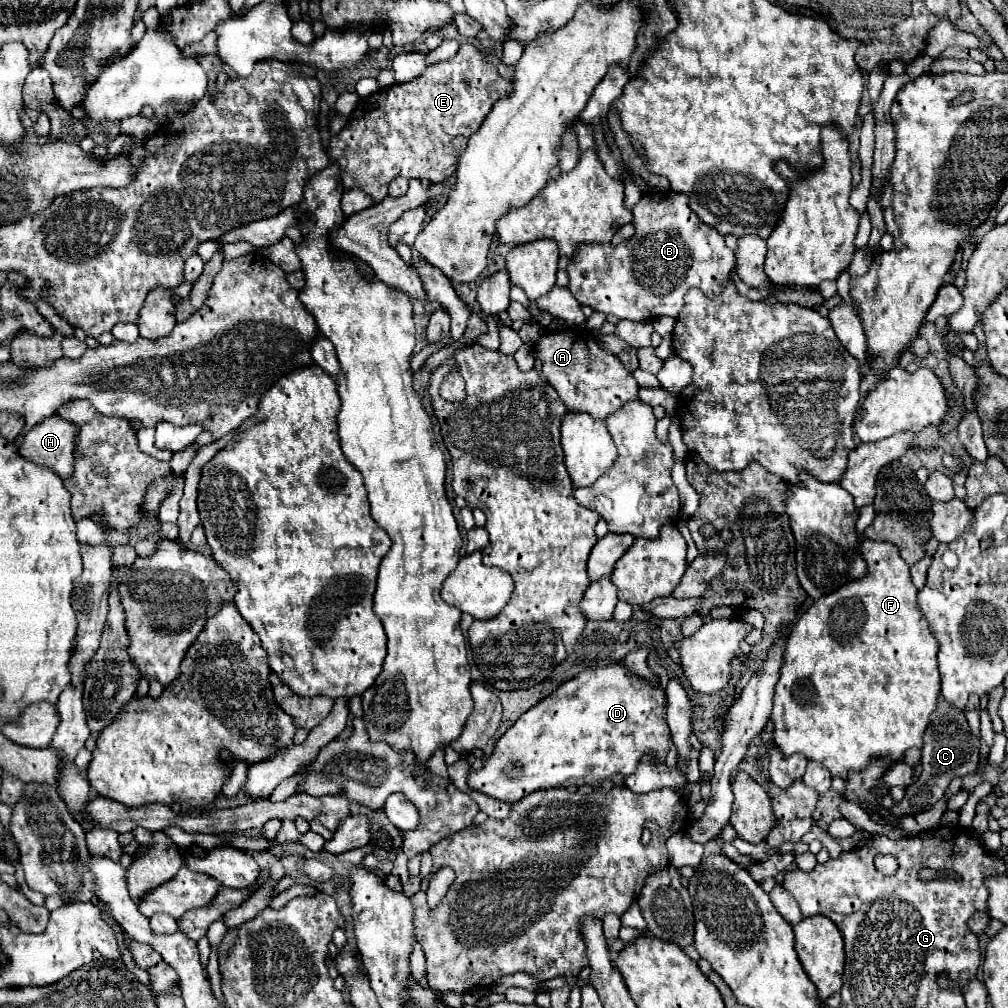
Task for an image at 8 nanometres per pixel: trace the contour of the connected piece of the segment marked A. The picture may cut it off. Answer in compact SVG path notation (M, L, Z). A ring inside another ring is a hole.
M568 329L558 333L550 331L544 333L536 343L534 355L542 361L548 383L556 389L562 403L570 411L584 411L594 419L604 421L608 415L618 411L620 405L638 399L640 387L634 381L632 373L620 363L620 359L598 347L598 341L592 337L592 333L580 329Z

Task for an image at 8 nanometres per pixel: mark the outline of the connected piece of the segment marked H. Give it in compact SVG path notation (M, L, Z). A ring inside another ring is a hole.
M56 415L36 423L20 445L20 457L52 469L60 479L72 477L72 449L76 427Z

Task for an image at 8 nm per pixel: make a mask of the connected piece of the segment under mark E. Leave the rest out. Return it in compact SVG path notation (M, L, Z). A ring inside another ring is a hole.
M464 43L452 59L428 65L420 77L380 89L376 97L360 99L344 129L330 139L326 149L330 161L340 165L344 191L356 187L370 195L374 203L380 203L388 195L390 181L396 177L424 179L432 183L452 177L456 173L458 159L466 149L468 137L482 125L492 105L504 97L504 93L508 93L508 85L510 81L498 75L496 67L488 61L488 55L482 49Z

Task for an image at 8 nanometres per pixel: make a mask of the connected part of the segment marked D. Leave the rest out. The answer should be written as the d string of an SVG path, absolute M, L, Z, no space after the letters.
M624 661L614 665L584 669L564 685L560 685L552 695L542 699L538 705L528 709L496 743L494 753L486 761L484 769L470 773L468 785L482 791L494 799L514 803L524 795L534 791L546 791L554 787L568 785L592 785L600 781L636 771L644 757L654 759L654 763L664 763L670 749L670 733L666 725L666 697L662 685L652 685L640 675L632 673Z

